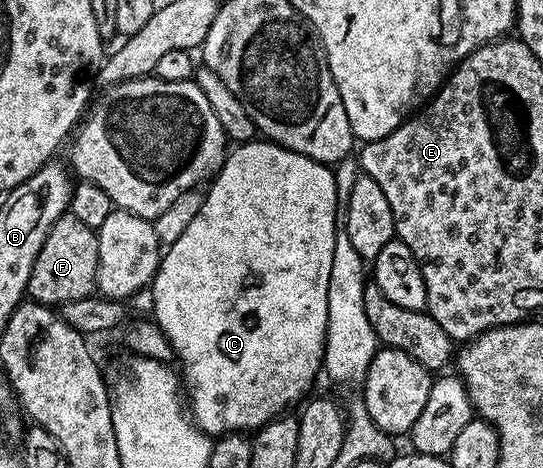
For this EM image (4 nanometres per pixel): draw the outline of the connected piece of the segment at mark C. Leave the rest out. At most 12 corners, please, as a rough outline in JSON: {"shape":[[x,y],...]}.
{"shape":[[238,144],[152,320],[192,420],[256,431],[322,372],[334,170]]}

